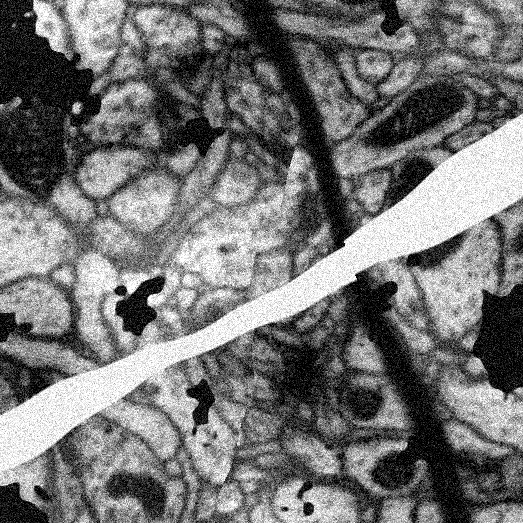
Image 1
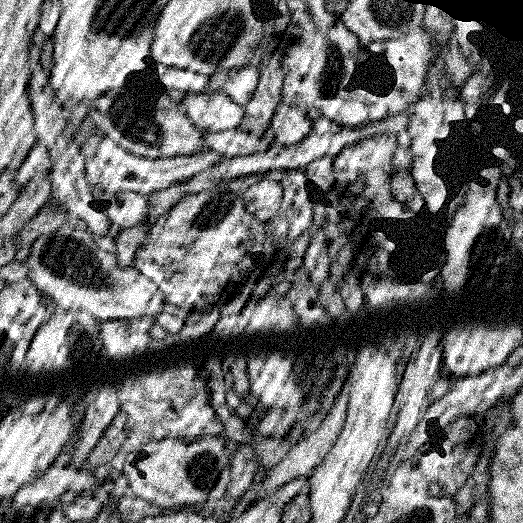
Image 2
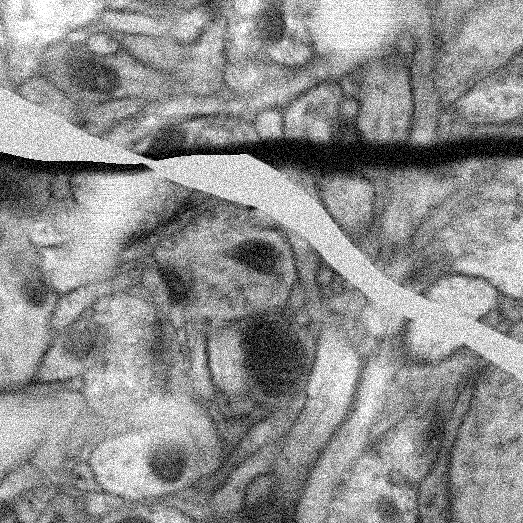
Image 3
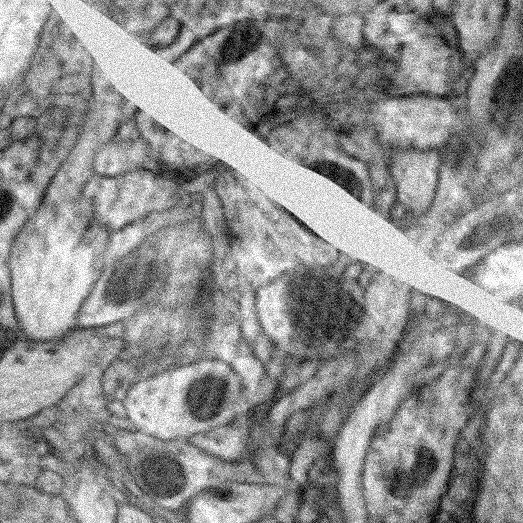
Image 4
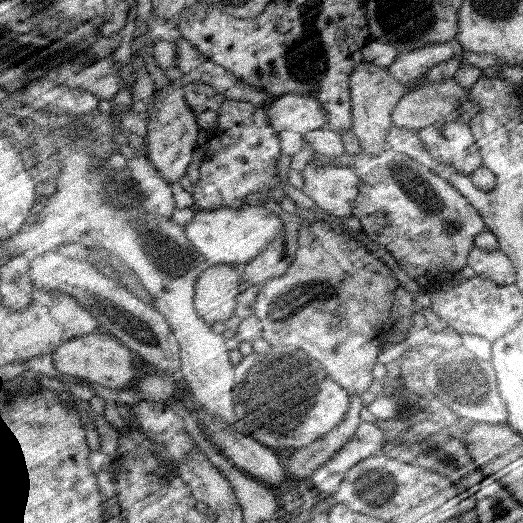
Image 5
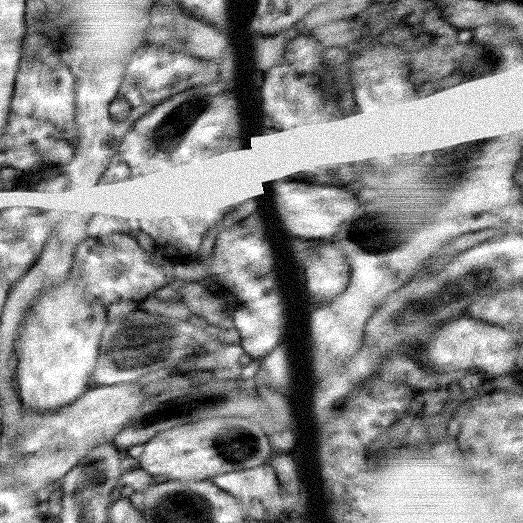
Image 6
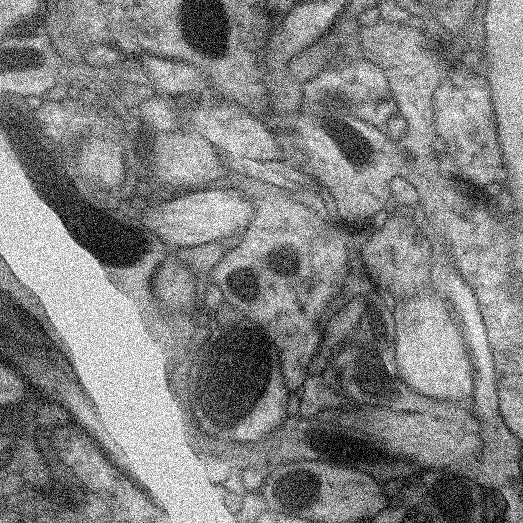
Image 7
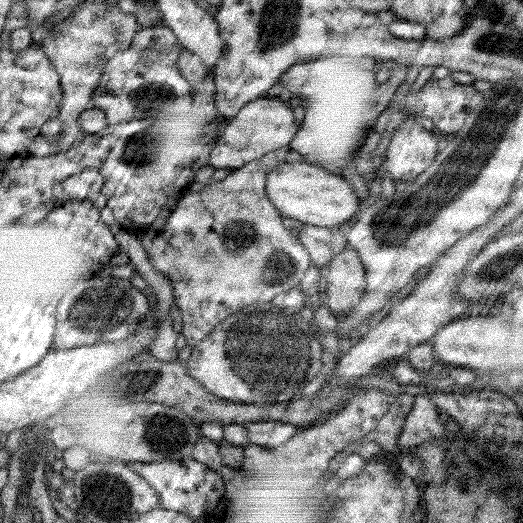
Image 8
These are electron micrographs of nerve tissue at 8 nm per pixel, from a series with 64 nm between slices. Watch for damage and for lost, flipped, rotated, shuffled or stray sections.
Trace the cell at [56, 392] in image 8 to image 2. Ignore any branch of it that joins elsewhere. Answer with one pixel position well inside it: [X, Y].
[25, 442]

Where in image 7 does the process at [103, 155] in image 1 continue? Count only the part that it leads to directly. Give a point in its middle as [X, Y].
[193, 220]

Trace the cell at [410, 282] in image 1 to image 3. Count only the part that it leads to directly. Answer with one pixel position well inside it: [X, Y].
[70, 307]

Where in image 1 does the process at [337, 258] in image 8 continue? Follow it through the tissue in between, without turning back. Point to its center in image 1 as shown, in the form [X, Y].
[145, 205]

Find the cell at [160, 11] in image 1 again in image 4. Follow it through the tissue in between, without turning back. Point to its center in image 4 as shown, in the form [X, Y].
[400, 26]

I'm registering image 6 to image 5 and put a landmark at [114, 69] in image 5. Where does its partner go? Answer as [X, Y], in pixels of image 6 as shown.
[455, 0]

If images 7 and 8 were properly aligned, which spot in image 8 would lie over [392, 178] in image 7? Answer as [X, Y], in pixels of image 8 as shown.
[97, 173]

